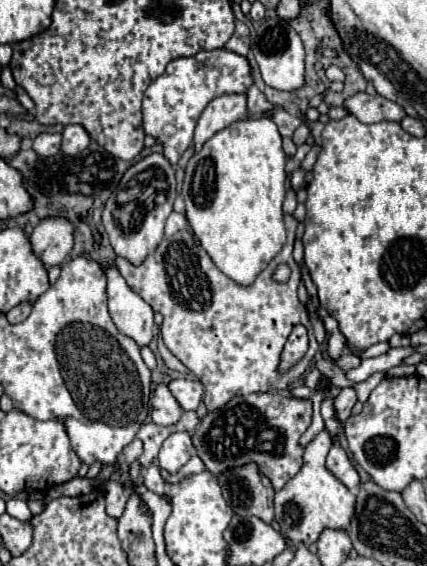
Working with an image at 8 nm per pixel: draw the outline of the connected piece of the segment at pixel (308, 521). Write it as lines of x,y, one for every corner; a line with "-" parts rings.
319,432
315,440
311,440
305,448
305,464
297,476
293,476
283,490
275,494
275,520
281,530
293,540
311,546
317,542
319,534
325,528
347,530
353,514
355,514
355,496
327,470
325,456
331,450
333,442
329,432

